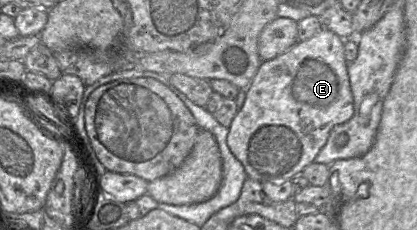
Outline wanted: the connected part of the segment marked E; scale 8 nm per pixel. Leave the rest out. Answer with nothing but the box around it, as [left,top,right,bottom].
[227,27,354,183]

